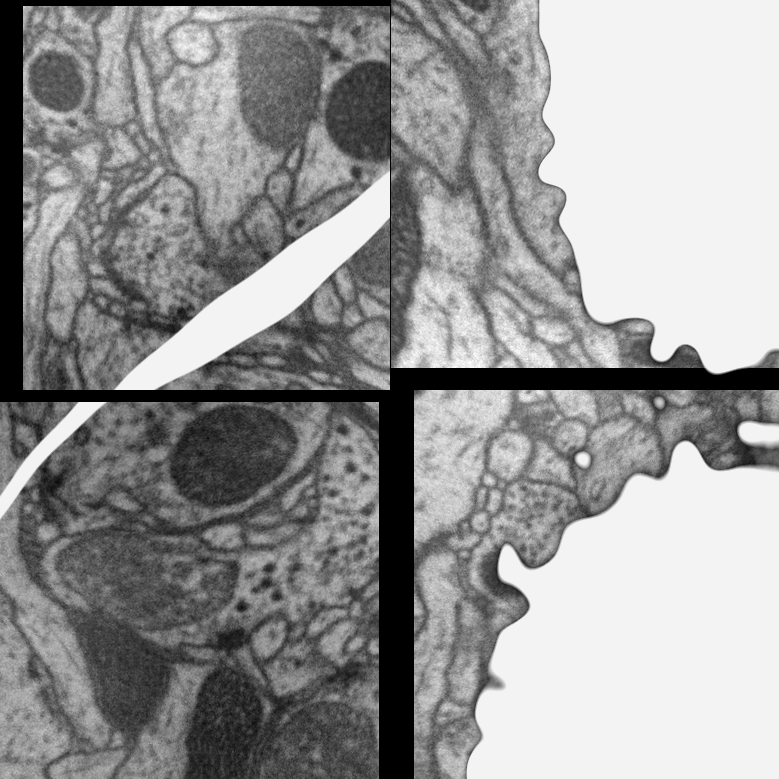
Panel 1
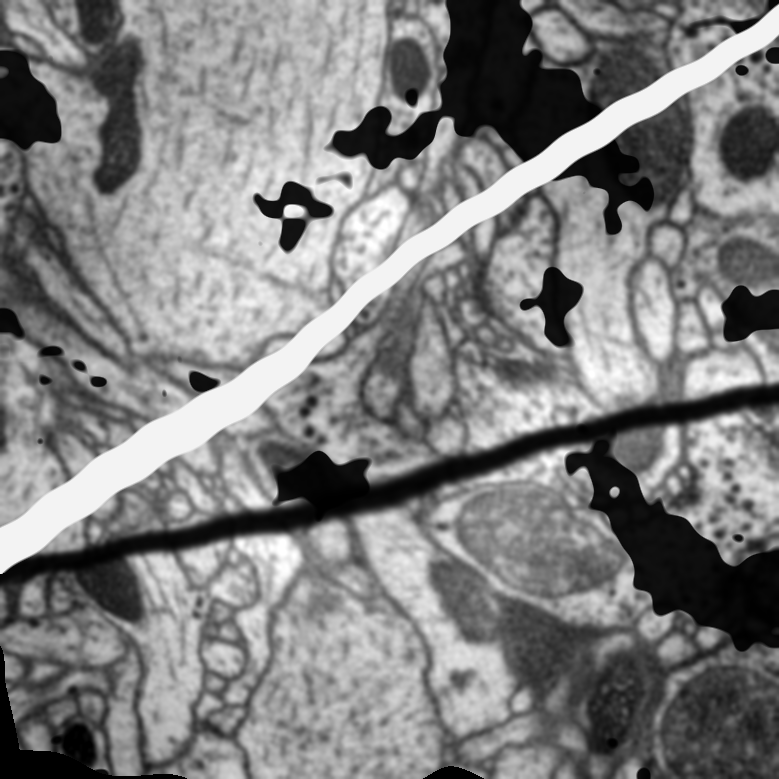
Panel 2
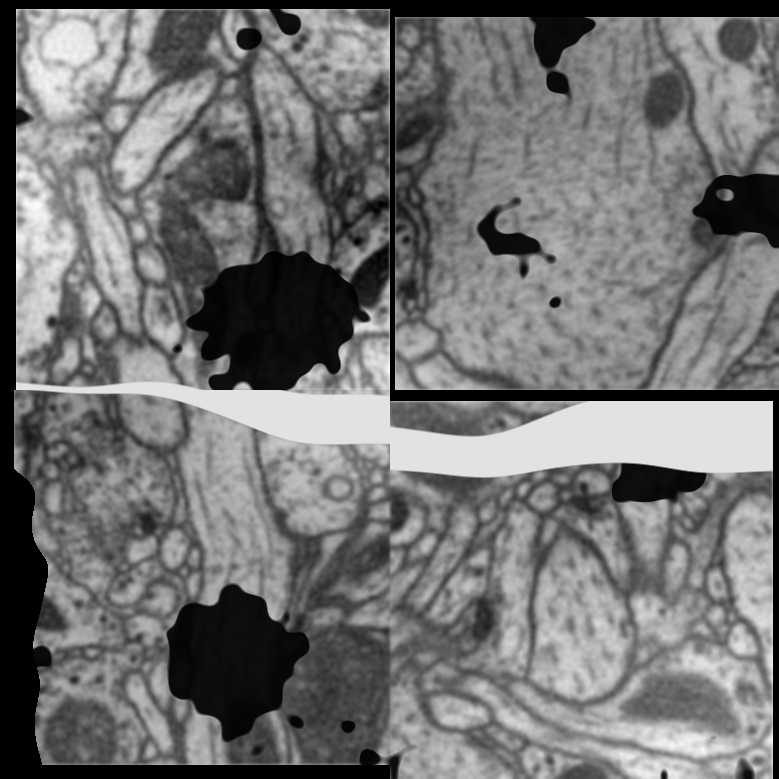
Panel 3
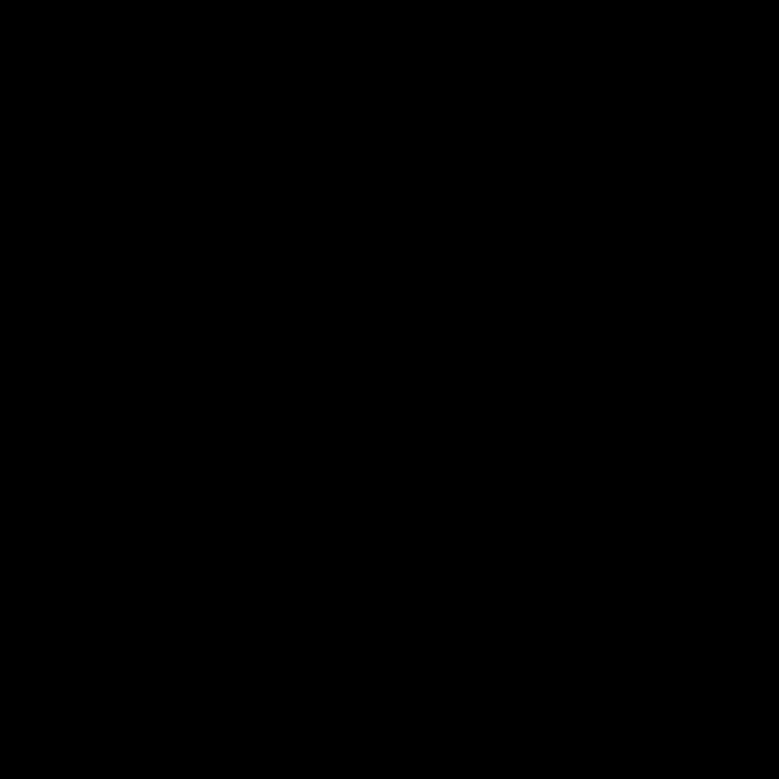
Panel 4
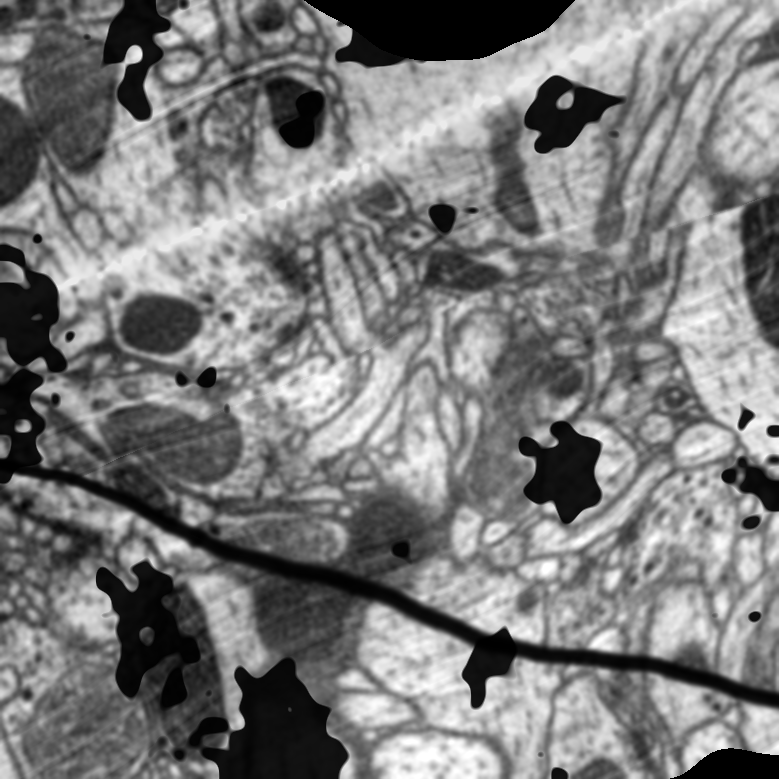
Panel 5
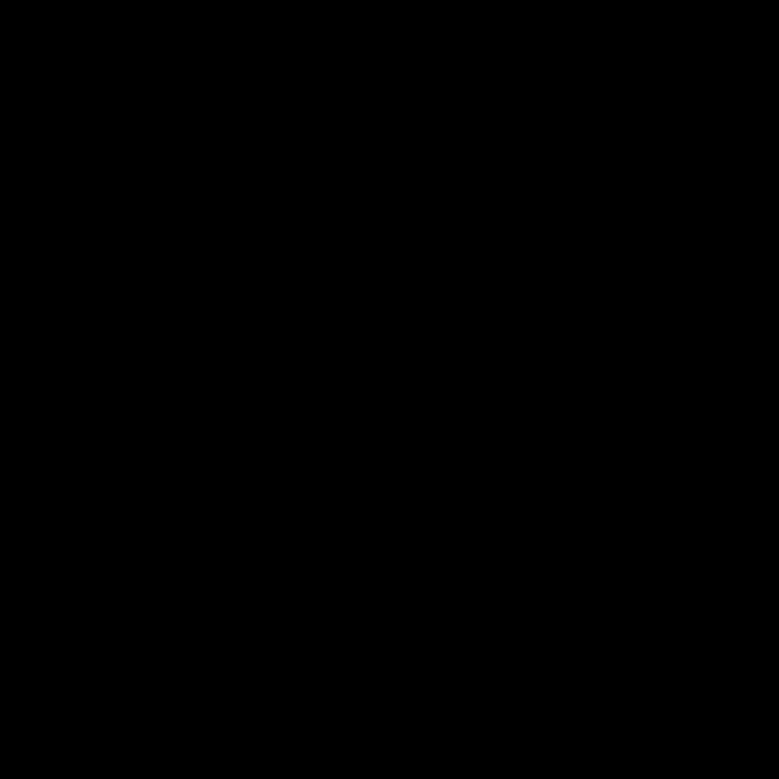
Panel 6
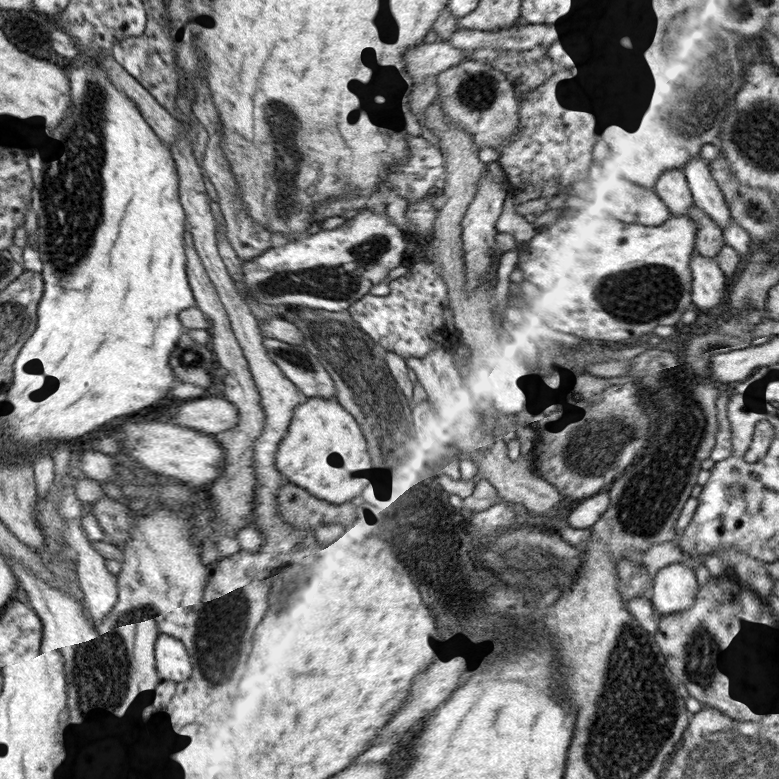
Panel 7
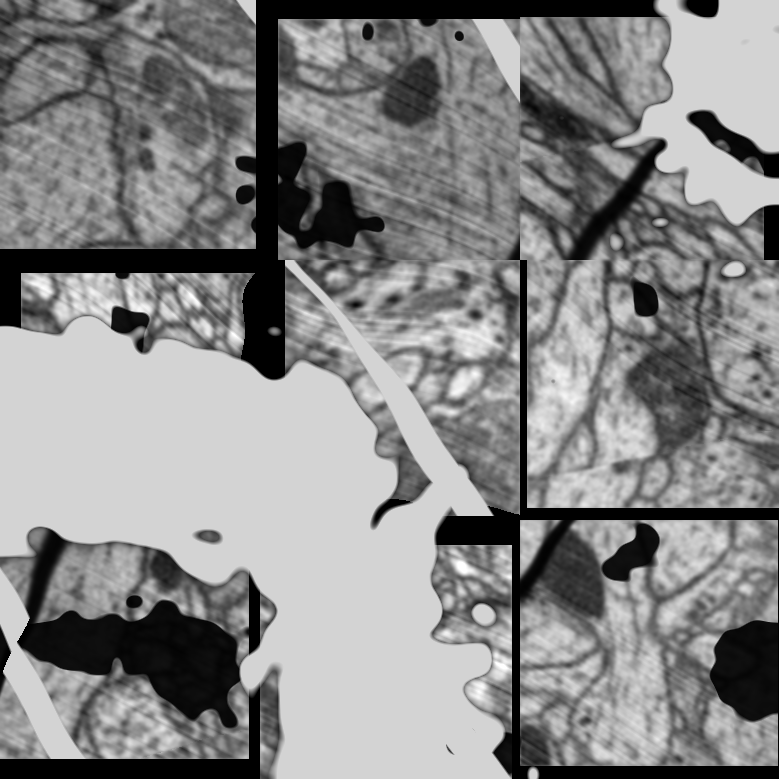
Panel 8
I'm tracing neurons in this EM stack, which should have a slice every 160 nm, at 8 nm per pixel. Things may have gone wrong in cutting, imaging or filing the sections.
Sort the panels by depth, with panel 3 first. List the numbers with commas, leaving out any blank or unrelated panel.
3, 8, 2, 1, 5, 7

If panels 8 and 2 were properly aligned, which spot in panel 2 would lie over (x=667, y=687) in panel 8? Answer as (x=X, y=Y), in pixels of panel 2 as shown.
(x=199, y=698)

